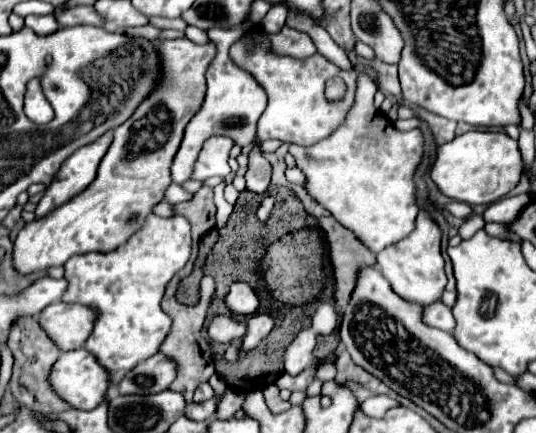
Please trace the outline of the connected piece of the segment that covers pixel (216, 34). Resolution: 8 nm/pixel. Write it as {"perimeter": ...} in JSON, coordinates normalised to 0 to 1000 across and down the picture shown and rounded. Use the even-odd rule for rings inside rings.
{"perimeter":[[[401,60],[390,67],[386,79],[390,90],[405,106],[405,129],[390,148],[386,171],[382,171],[382,180],[386,180],[382,236],[379,236],[375,254],[349,286],[345,319],[341,319],[338,342],[330,351],[330,360],[326,360],[326,370],[323,370],[323,383],[319,383],[323,420],[330,420],[330,425],[341,425],[341,420],[349,420],[356,411],[364,370],[368,370],[368,360],[371,360],[371,351],[379,342],[379,328],[390,314],[397,314],[397,309],[424,309],[446,337],[468,333],[476,309],[479,309],[479,277],[487,273],[487,263],[498,249],[498,217],[494,217],[491,199],[461,162],[450,162],[427,129],[431,104],[453,81],[451,65],[448,60],[431,65]]]}

